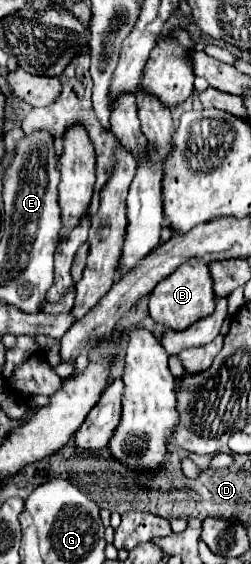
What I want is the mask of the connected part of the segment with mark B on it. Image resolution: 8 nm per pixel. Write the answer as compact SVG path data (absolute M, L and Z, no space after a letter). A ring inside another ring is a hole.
M186 260L186 264L182 264L176 272L172 272L168 278L158 282L158 286L150 294L152 320L174 330L192 326L204 316L210 316L214 308L216 308L216 296L212 288L212 276L208 264L202 264L202 260Z

